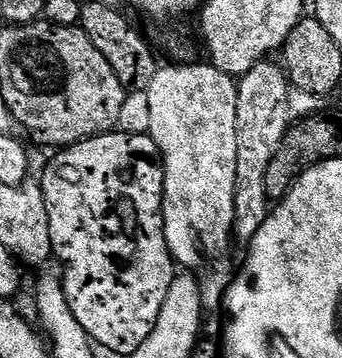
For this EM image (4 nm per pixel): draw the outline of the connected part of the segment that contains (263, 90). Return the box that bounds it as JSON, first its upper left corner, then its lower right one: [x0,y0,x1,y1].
[233,60,293,242]

